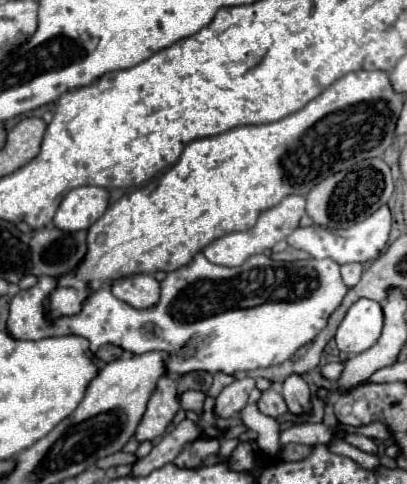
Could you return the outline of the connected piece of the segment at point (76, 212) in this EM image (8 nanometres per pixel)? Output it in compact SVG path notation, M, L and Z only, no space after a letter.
M80 186L64 196L56 214L54 226L64 232L88 230L92 222L104 214L108 206L108 192L100 186Z

